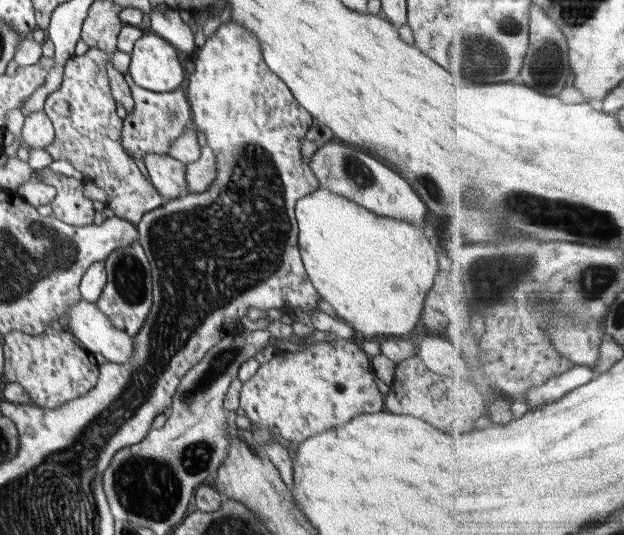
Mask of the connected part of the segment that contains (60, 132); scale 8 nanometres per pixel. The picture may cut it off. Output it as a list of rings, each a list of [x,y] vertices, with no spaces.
[[[90,48],[85,55],[65,63],[63,82],[45,100],[44,112],[55,128],[55,141],[47,150],[54,161],[68,161],[77,171],[103,188],[109,196],[106,207],[117,217],[137,224],[148,211],[164,204],[164,199],[148,181],[121,143],[123,119],[116,113],[116,99],[109,87],[109,53]]]

